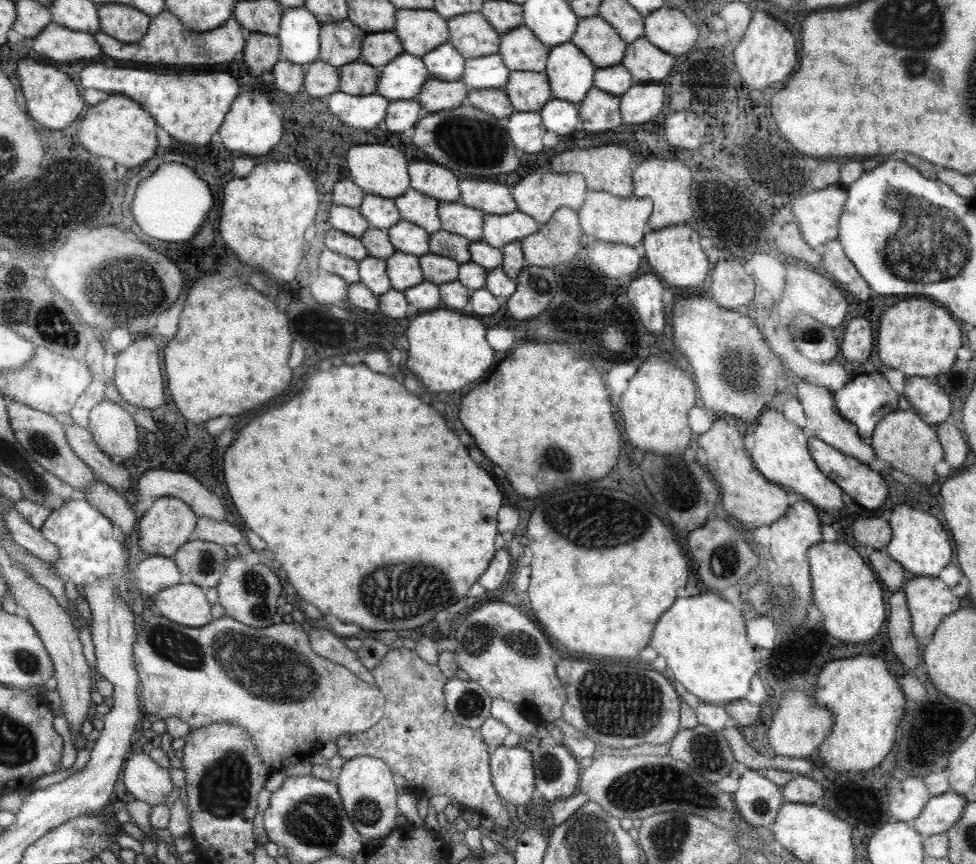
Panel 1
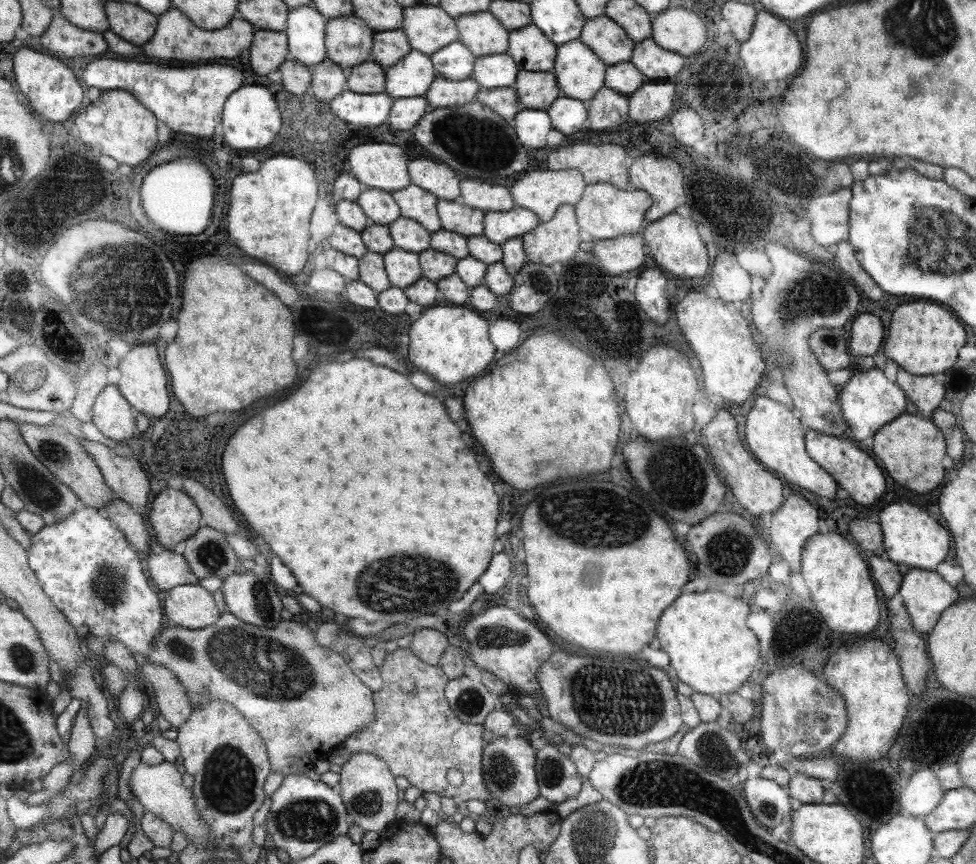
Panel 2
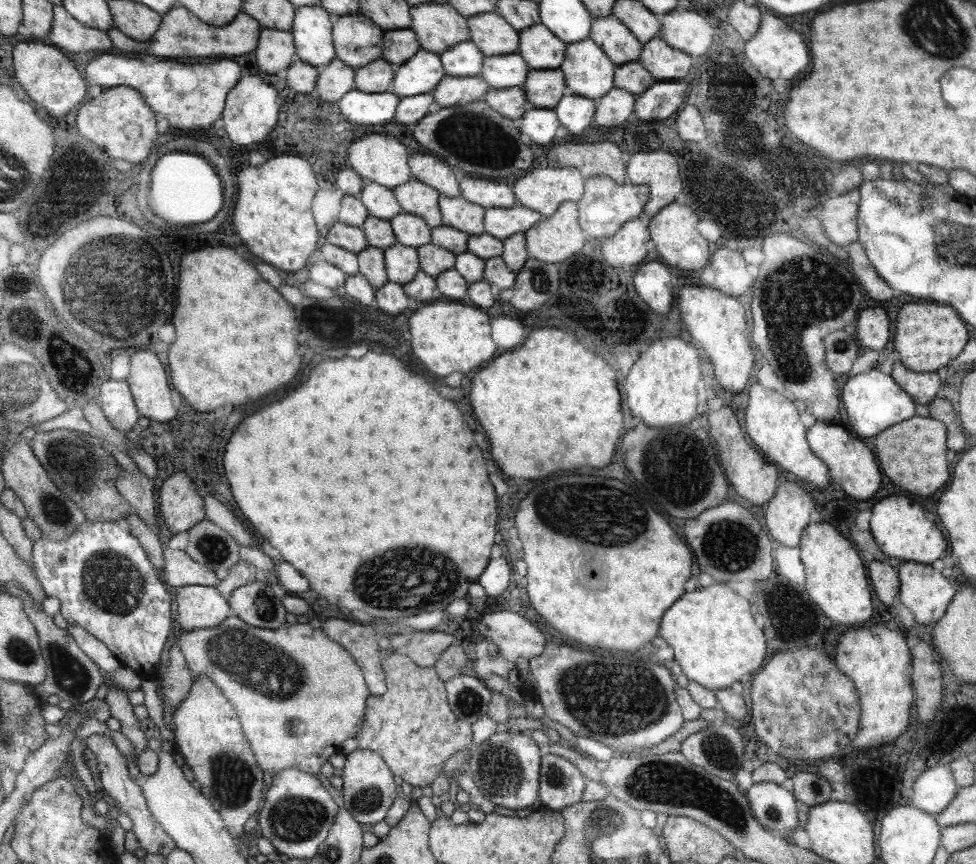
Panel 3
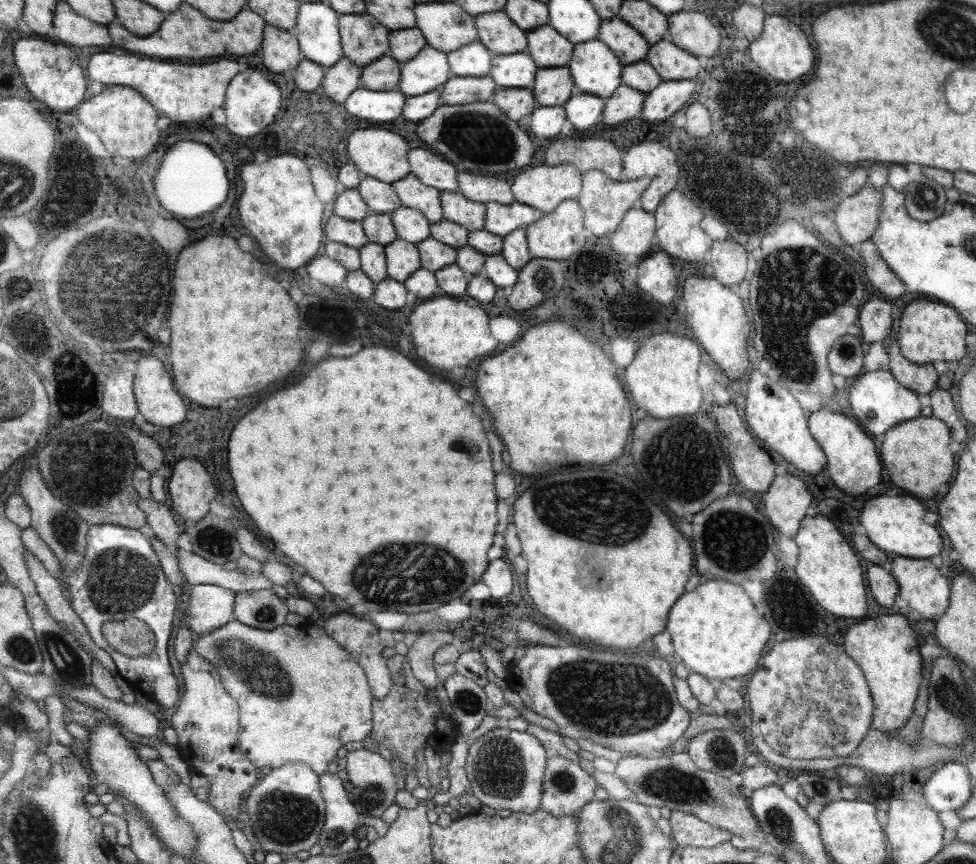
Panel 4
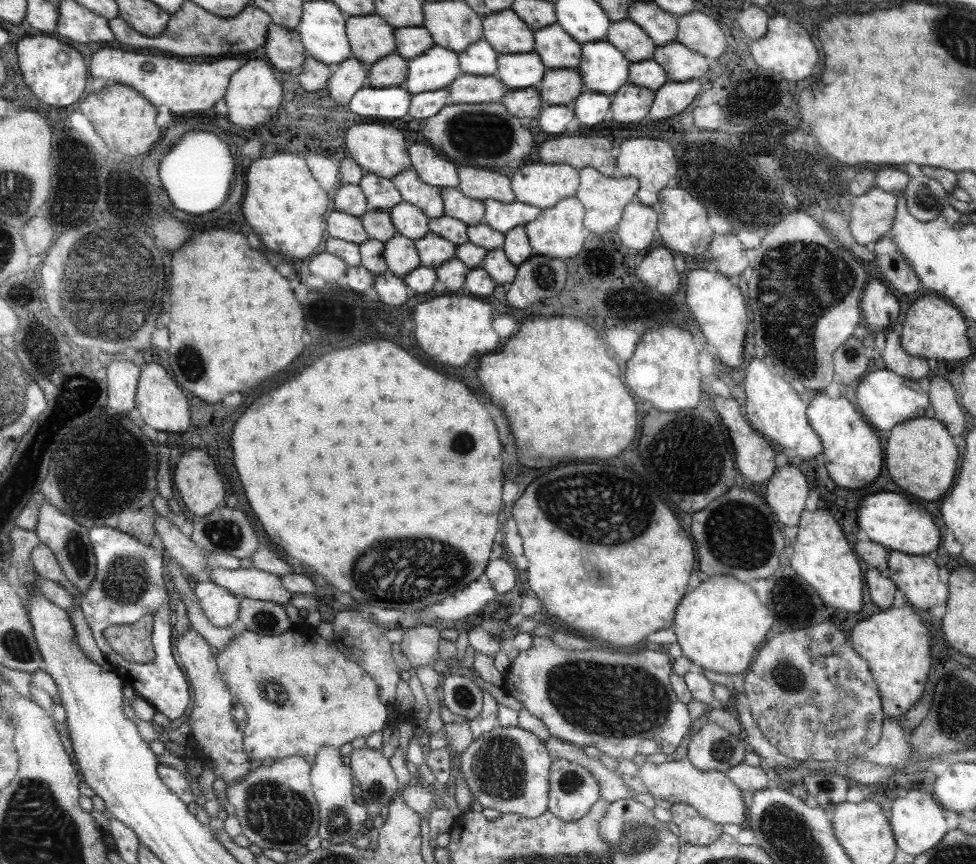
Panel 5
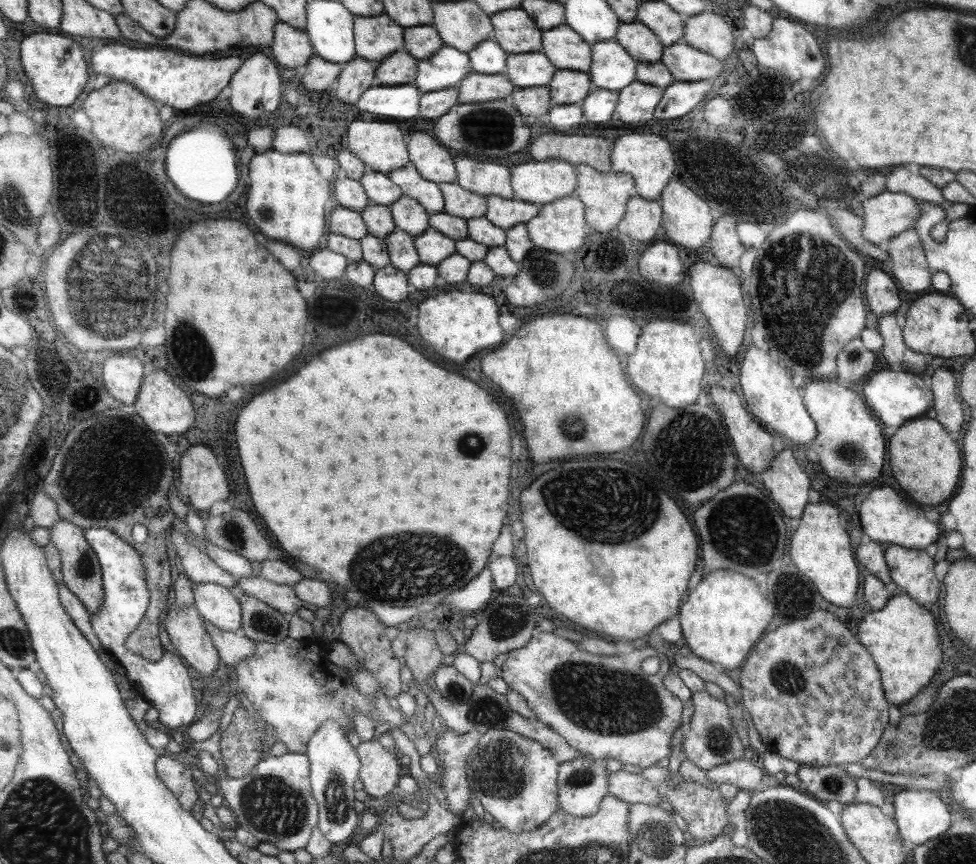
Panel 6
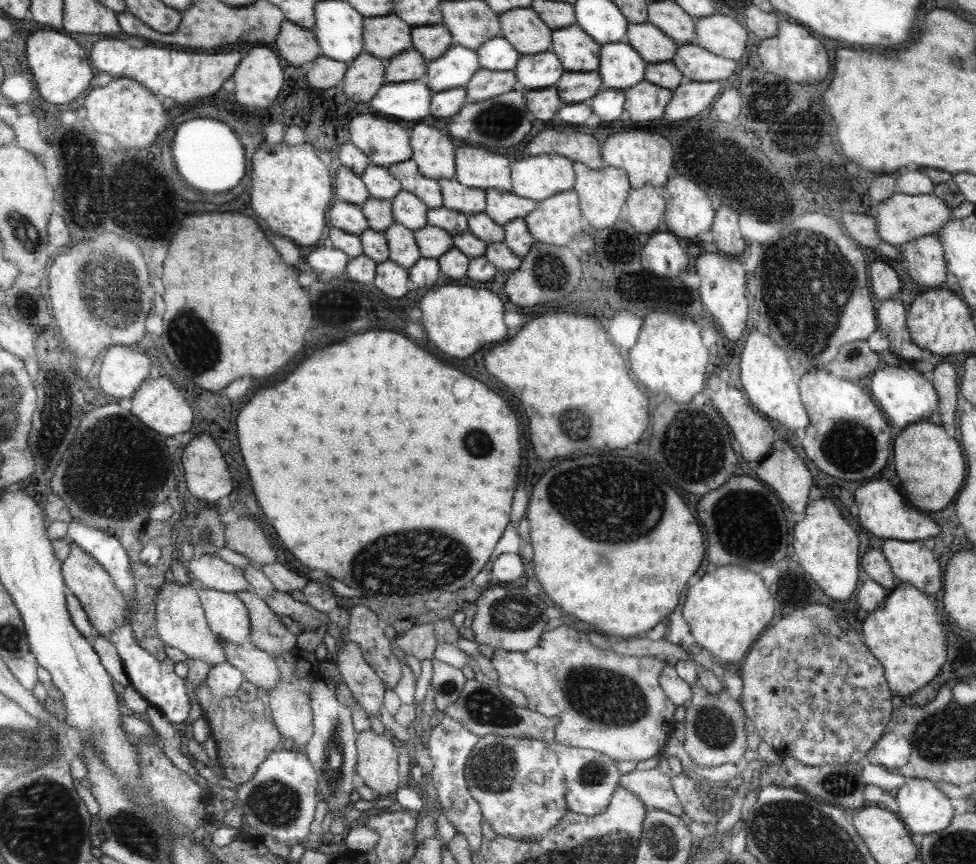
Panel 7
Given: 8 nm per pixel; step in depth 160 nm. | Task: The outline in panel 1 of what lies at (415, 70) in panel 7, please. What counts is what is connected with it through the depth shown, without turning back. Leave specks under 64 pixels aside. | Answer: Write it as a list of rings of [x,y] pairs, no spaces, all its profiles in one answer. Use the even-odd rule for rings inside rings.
[[[360,60],[345,64],[339,73],[340,91],[351,96],[363,96],[373,94],[377,82],[377,72],[371,65]]]

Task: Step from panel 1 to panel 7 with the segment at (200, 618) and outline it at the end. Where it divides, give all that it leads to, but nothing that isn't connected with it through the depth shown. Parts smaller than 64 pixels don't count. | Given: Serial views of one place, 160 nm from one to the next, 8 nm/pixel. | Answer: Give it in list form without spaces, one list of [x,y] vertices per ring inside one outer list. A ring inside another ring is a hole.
[[[200,587],[202,605],[211,631],[220,639],[241,646],[250,635],[249,612],[236,593]]]

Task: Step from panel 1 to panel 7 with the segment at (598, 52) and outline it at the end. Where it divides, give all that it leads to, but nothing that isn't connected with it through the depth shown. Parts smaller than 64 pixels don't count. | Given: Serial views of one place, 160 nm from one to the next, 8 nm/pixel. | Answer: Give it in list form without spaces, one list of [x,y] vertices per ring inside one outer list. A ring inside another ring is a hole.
[[[629,23],[626,43],[636,49],[647,64],[671,61],[679,47],[670,36],[649,23]]]

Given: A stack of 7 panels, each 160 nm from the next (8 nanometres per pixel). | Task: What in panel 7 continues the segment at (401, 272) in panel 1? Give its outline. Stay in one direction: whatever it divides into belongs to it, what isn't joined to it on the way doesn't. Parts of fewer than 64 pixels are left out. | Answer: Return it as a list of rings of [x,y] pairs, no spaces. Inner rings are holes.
[[[393,222],[382,233],[388,246],[388,259],[404,269],[413,266],[420,257],[420,252],[413,240],[413,231]]]

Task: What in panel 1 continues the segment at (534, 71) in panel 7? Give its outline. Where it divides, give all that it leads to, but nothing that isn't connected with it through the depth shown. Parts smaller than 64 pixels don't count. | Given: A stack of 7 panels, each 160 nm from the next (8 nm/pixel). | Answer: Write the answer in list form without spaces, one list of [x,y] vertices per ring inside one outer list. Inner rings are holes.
[[[499,53],[466,59],[461,81],[468,88],[501,89],[509,82],[510,69]]]

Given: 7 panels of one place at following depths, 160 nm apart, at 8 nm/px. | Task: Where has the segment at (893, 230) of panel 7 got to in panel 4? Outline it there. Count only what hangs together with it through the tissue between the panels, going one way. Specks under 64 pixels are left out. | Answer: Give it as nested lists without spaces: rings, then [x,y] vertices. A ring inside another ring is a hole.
[[[868,182],[855,194],[843,200],[838,208],[837,227],[848,245],[870,240],[878,227],[879,212],[882,211],[882,193]]]

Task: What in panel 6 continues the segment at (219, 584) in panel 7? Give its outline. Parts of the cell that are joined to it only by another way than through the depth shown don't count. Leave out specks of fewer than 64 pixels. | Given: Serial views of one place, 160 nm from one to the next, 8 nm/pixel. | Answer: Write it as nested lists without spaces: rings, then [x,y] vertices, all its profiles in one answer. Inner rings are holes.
[[[172,530],[169,537],[177,550],[183,572],[195,584],[215,583],[232,590],[238,586],[238,580],[233,574],[220,567],[205,551],[190,543],[185,534]]]

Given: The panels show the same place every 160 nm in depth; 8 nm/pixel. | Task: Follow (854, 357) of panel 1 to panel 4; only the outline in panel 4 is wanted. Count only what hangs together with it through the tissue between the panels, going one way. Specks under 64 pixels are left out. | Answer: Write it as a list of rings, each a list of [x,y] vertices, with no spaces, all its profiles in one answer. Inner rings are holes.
[[[871,296],[863,303],[863,310],[859,312],[859,328],[864,342],[881,342],[886,340],[891,326],[891,304],[880,296]]]

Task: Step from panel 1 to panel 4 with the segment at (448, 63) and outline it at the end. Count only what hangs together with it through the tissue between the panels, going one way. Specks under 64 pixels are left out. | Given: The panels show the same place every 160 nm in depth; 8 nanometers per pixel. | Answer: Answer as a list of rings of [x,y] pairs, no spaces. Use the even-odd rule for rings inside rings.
[[[477,40],[458,48],[457,51],[446,53],[446,55],[449,57],[452,75],[483,77],[490,74],[495,54]]]

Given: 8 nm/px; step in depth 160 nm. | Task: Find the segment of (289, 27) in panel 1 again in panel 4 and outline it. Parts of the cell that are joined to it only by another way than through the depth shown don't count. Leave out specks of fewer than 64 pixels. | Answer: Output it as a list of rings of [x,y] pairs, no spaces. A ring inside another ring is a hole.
[[[325,1],[304,2],[298,8],[298,18],[291,30],[298,39],[303,58],[324,68],[341,59],[337,14]]]

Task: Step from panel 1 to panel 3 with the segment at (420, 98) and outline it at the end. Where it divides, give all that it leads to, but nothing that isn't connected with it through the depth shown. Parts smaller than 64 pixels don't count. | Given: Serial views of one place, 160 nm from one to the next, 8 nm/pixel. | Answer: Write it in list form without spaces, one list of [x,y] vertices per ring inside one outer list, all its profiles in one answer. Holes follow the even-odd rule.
[[[445,76],[431,93],[440,108],[447,108],[481,101],[489,88],[490,85],[480,76],[463,78]]]

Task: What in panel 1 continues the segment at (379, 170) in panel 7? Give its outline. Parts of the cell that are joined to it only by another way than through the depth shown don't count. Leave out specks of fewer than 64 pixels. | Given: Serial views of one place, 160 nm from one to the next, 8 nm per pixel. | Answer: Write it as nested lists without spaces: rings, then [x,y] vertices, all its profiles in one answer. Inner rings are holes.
[[[364,194],[357,209],[373,229],[383,230],[400,220],[393,199],[387,197]]]

